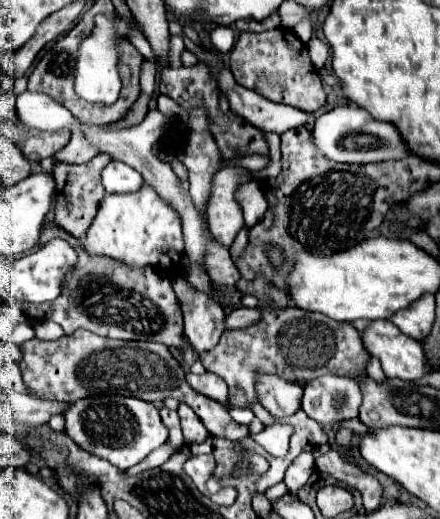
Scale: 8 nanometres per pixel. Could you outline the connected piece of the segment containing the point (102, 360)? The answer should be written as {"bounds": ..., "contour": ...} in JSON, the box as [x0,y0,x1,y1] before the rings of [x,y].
{"bounds":[21,329,249,441],"contour":[[[77,329],[71,337],[65,335],[57,341],[25,341],[21,345],[21,351],[23,383],[35,397],[57,399],[63,403],[75,403],[83,397],[99,393],[119,393],[125,397],[139,397],[143,401],[163,401],[167,397],[175,397],[177,401],[187,403],[201,417],[203,425],[211,435],[231,441],[239,441],[249,435],[249,427],[235,423],[225,405],[211,401],[201,393],[195,393],[195,389],[187,385],[183,367],[163,343],[117,341],[99,337],[85,329]]]}

